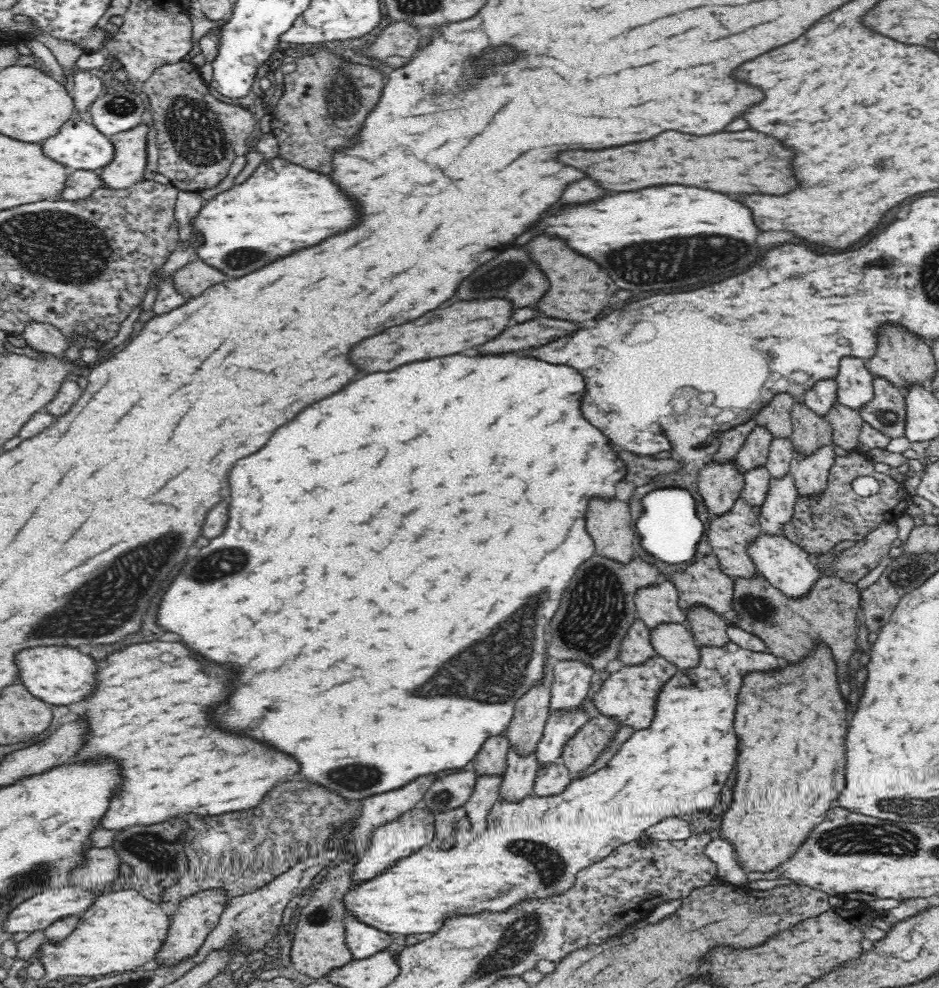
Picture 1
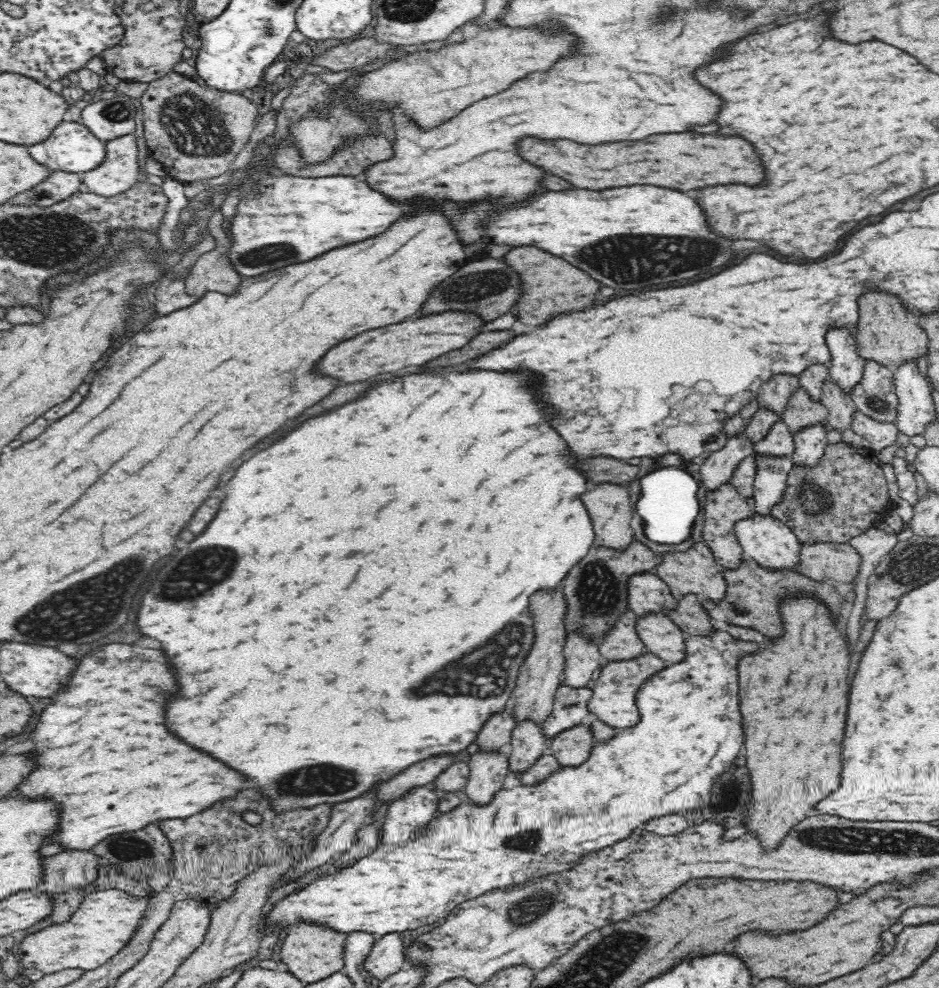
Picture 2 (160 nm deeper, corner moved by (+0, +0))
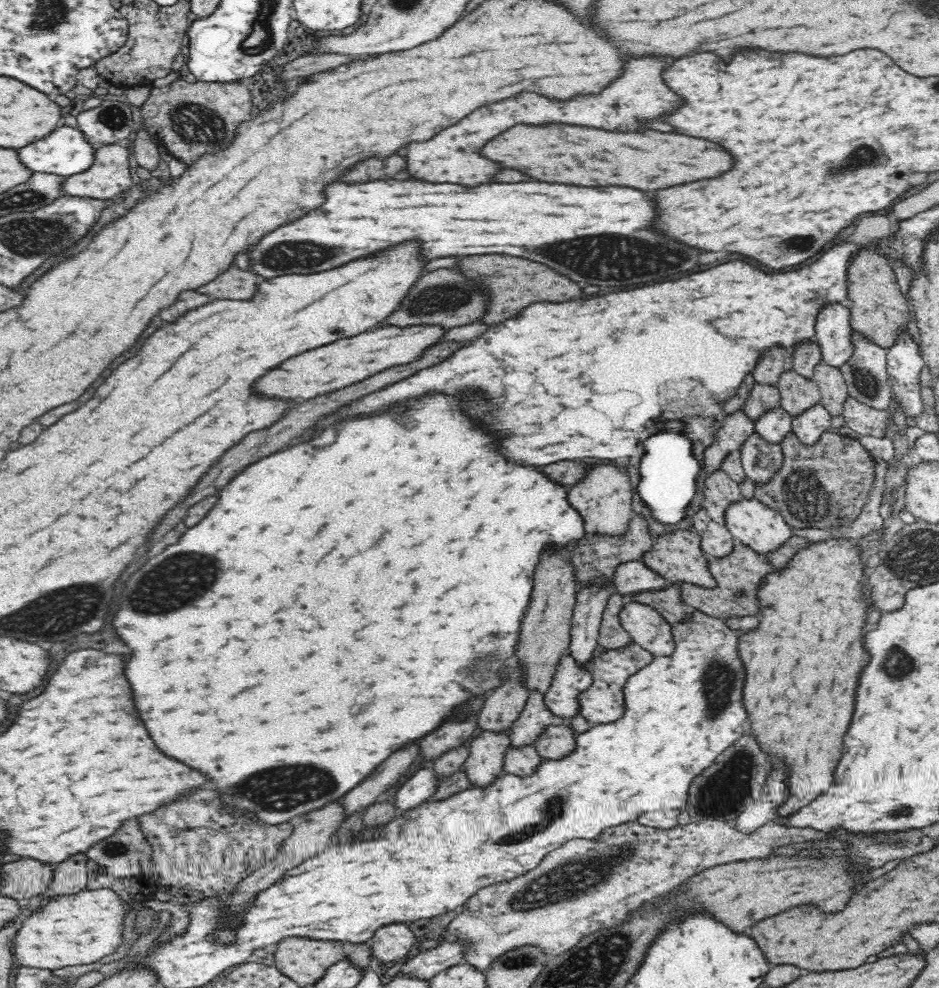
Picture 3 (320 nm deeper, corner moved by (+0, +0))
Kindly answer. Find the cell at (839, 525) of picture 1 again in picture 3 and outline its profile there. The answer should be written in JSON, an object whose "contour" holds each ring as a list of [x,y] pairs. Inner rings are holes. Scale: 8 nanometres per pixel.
{"contour":[[[831,430],[824,432],[819,442],[812,447],[806,447],[800,443],[793,432],[790,432],[784,443],[780,445],[784,452],[784,466],[770,484],[755,486],[754,497],[779,512],[788,526],[808,530],[808,528],[820,529],[849,529],[853,522],[860,516],[862,508],[868,504],[870,494],[876,486],[876,474],[874,474],[874,462],[870,452],[861,445],[859,440],[850,439]]]}

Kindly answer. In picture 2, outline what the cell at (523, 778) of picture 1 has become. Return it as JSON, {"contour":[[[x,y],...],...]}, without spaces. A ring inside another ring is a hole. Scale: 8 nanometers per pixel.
{"contour":[[[518,722],[511,736],[512,751],[508,759],[508,770],[514,778],[520,779],[544,754],[549,743],[541,732],[541,727],[533,722]]]}

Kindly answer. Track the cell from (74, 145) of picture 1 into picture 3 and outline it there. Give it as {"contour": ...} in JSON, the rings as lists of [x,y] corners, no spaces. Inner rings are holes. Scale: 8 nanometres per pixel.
{"contour":[[[64,125],[56,128],[42,142],[34,142],[20,150],[22,150],[22,162],[26,162],[26,166],[30,166],[34,172],[48,172],[48,174],[70,177],[90,170],[96,158],[97,146],[90,143],[80,129]]]}

